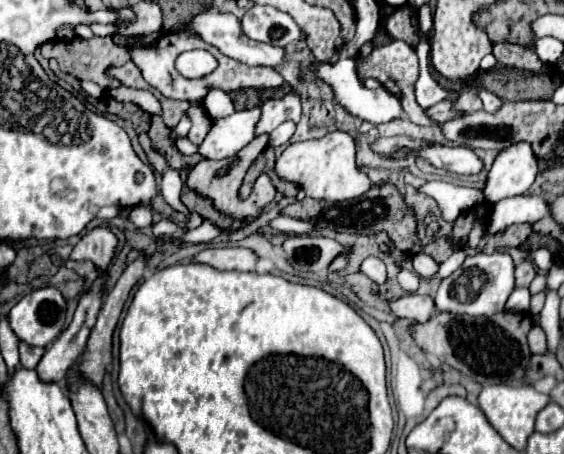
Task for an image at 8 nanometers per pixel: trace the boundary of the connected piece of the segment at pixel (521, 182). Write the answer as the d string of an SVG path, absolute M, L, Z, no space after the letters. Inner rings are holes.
M516 143L500 151L488 175L484 197L488 201L502 201L506 197L524 195L534 183L538 161L528 143ZM524 157L524 159L522 159Z

